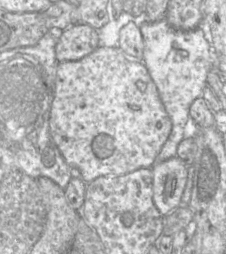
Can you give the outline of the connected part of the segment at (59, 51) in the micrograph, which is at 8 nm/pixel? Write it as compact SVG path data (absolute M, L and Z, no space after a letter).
M75 23L63 30L55 47L58 62L76 61L99 47L97 30L88 24Z

